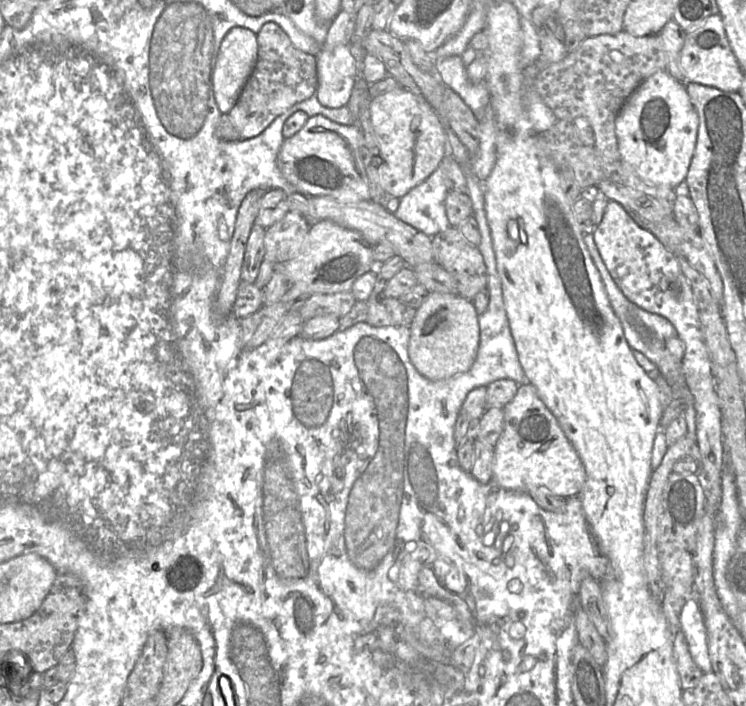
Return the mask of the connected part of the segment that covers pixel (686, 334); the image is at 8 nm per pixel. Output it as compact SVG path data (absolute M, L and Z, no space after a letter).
M614 200L608 201L600 223L594 228L593 235L597 249L609 274L624 296L637 307L666 318L674 326L677 336L684 343L685 351L682 359L682 371L686 385L694 398L694 408L696 410L696 434L702 455L701 461L699 462L701 470L699 471L704 473L707 478L707 485L706 488L704 488L706 493L706 511L713 515L716 530L719 522L721 523L718 508L723 495L722 476L724 468L724 446L722 414L719 396L716 392L716 379L713 376L713 363L711 362L704 340L698 308L694 301L690 284L681 270L677 256L667 249L650 231L640 227L620 203Z

